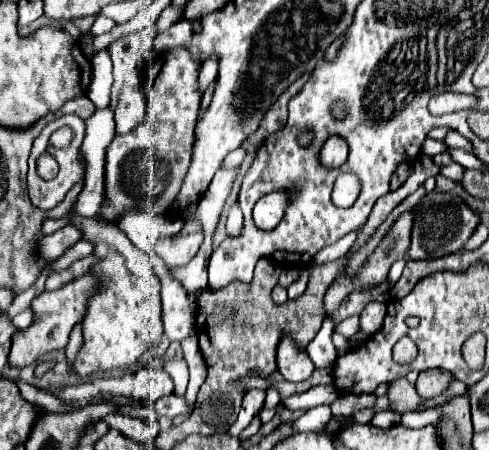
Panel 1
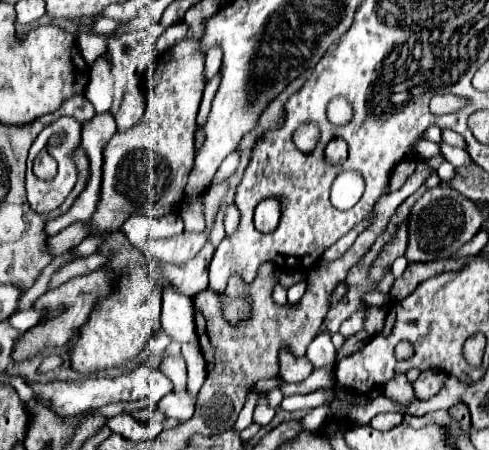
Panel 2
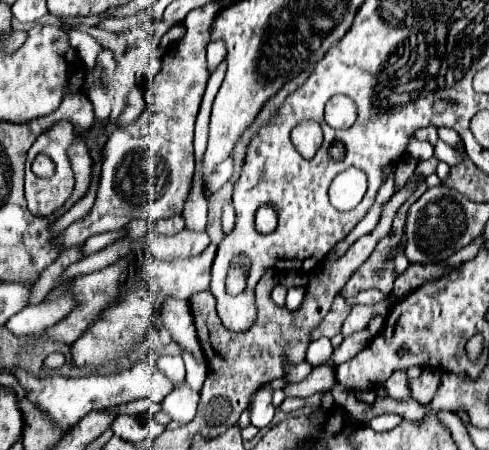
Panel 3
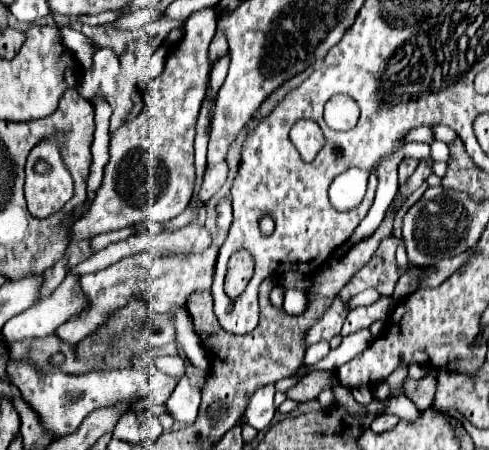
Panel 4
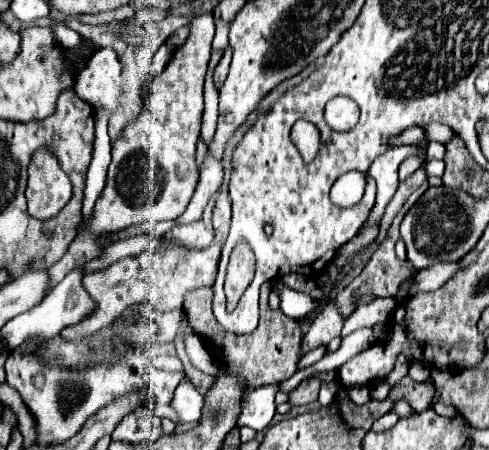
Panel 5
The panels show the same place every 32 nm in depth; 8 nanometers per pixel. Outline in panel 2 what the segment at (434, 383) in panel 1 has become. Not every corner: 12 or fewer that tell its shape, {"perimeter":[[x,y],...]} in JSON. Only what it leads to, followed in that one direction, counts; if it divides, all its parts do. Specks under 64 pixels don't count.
{"perimeter":[[422,372],[414,382],[420,400],[428,400],[442,390],[444,372]]}

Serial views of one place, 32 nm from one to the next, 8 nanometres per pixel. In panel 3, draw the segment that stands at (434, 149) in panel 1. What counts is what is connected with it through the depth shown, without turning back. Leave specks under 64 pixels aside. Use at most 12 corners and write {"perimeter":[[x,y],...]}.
{"perimeter":[[414,140],[406,152],[418,160],[434,156],[430,142]]}

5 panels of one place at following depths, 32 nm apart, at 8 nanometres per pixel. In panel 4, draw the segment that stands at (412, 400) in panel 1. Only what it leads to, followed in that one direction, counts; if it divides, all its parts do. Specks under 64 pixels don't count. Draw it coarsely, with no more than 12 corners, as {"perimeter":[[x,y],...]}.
{"perimeter":[[396,368],[386,384],[392,396],[404,396],[406,368]]}

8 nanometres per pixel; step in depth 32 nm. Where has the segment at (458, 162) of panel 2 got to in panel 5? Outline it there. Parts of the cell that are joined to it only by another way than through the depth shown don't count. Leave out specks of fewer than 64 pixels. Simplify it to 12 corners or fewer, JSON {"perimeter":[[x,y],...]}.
{"perimeter":[[442,142],[428,144],[428,160],[444,160]]}

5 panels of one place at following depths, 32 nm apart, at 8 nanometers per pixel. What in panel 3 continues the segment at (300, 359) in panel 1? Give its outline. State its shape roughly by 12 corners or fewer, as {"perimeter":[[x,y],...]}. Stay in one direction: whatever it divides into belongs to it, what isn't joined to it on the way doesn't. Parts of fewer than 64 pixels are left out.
{"perimeter":[[306,360],[300,364],[284,362],[284,378],[290,382],[304,380],[310,372]]}

